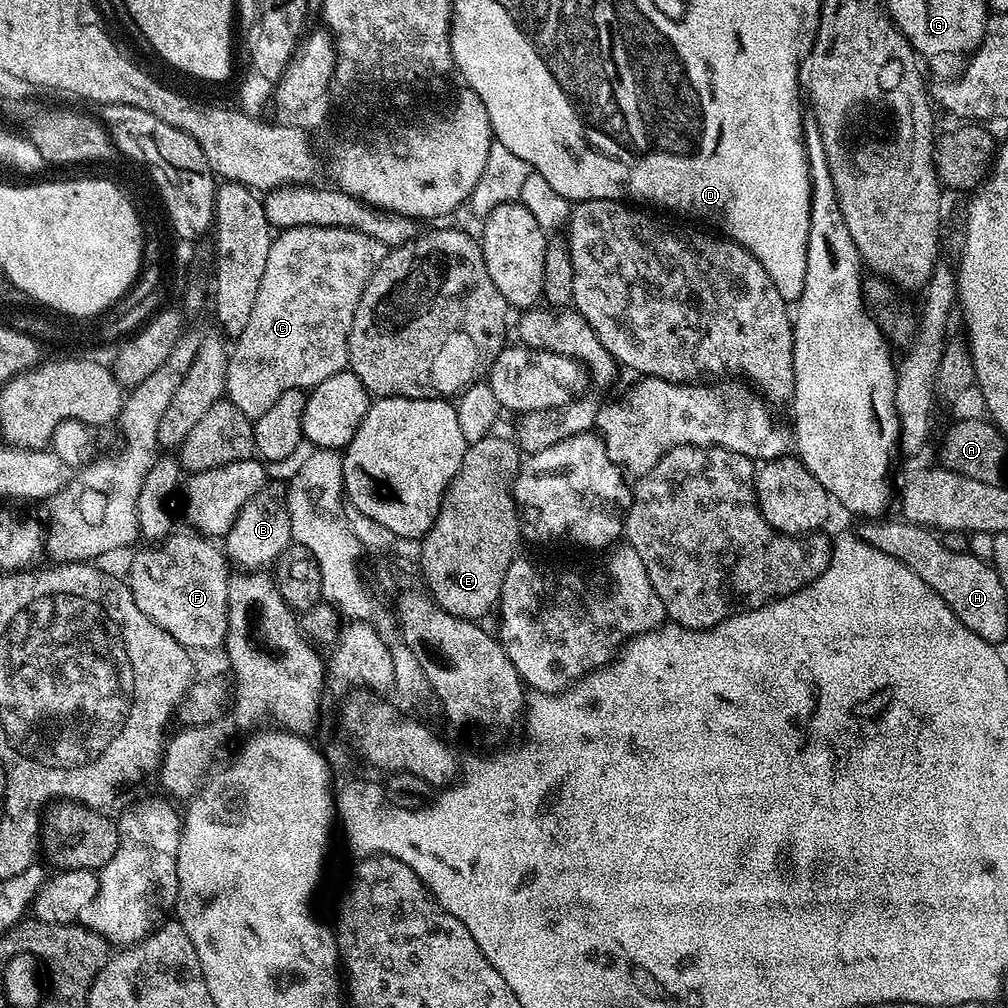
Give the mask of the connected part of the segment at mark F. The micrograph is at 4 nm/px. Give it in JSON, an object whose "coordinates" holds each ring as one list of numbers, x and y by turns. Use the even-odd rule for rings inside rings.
{"coordinates":[[173,533,155,545,156,552,137,551,126,579,134,602,146,618,150,618,179,644,189,650,204,648,208,642,222,644,228,636,228,600,230,564,227,555,213,545,211,539,198,534]]}

